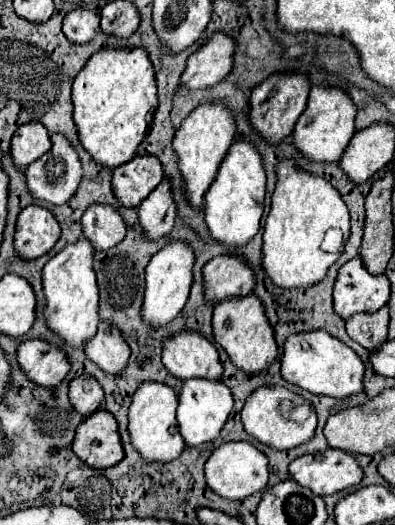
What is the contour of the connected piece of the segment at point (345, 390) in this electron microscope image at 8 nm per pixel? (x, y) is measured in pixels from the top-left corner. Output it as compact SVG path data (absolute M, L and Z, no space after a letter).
M322 329L292 333L280 355L280 371L288 383L294 383L314 395L328 395L336 399L344 399L348 395L362 391L364 363L362 359L340 339L332 337Z

